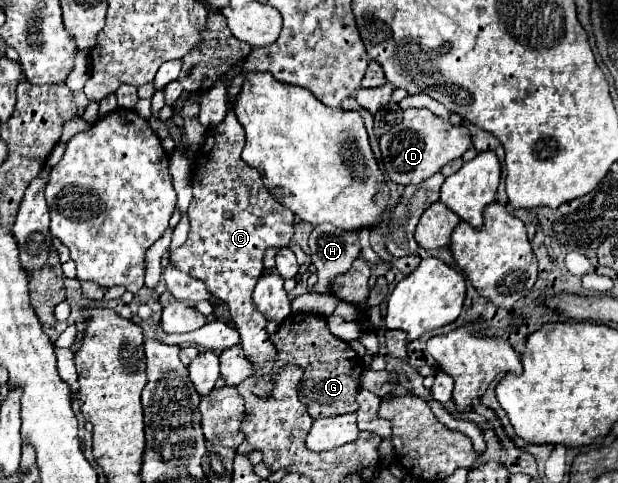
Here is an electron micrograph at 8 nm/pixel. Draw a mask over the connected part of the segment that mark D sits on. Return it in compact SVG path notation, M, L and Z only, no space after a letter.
M408 108L398 126L392 126L388 134L380 136L380 150L386 172L392 182L408 186L428 180L432 174L440 172L444 164L454 158L460 158L472 146L470 134L462 126L454 126L426 108Z

